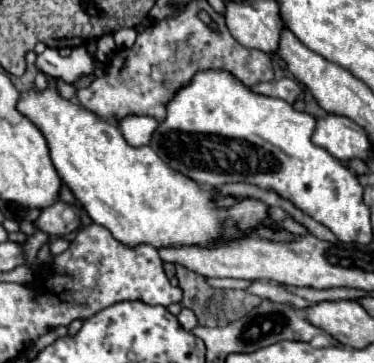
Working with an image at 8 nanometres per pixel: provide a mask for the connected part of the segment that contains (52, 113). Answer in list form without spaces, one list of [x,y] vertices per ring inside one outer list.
[[[58,79],[48,81],[44,91],[30,89],[18,99],[16,109],[44,133],[62,183],[82,203],[90,219],[106,227],[120,243],[130,247],[150,243],[156,249],[166,245],[212,247],[218,237],[240,237],[260,221],[278,225],[268,219],[262,201],[254,197],[244,201],[236,201],[230,195],[218,197],[216,191],[206,191],[182,173],[166,167],[148,145],[128,145],[118,125],[64,99],[56,83]]]

